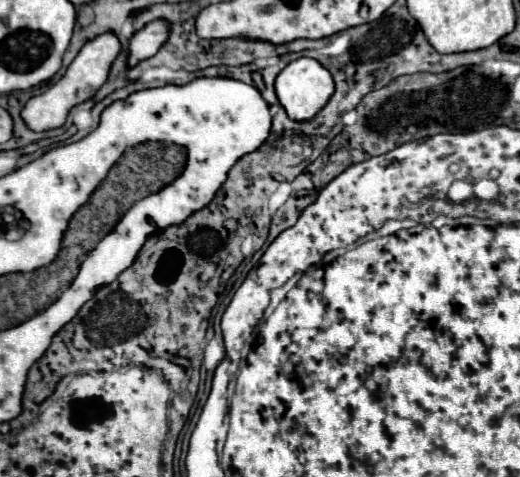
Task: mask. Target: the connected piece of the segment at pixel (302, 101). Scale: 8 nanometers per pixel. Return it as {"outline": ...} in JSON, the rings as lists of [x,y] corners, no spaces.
{"outline":[[[310,57],[294,59],[276,77],[276,95],[280,99],[280,105],[286,109],[288,117],[294,121],[312,119],[328,103],[332,93],[334,93],[334,79],[330,71],[324,65],[320,65],[316,59],[310,59]]]}

